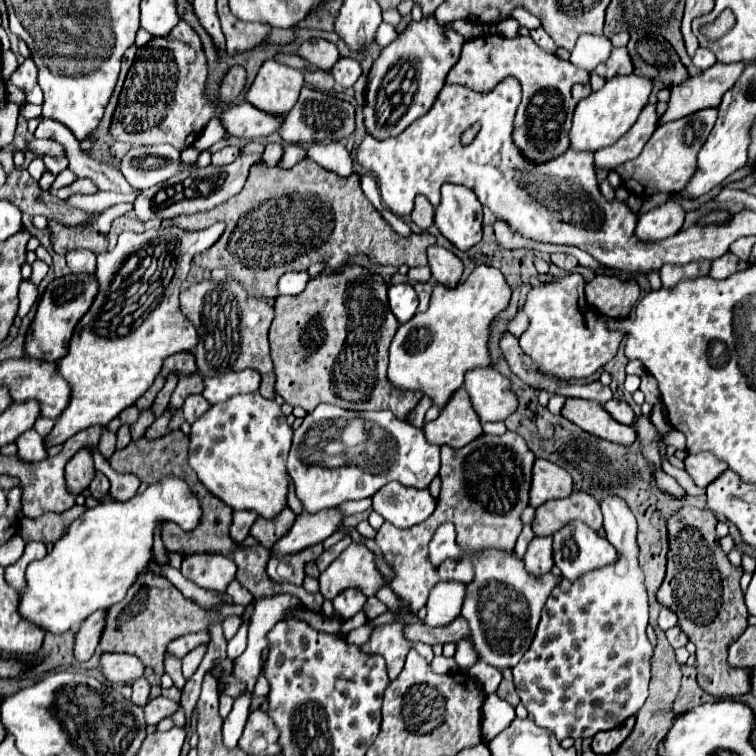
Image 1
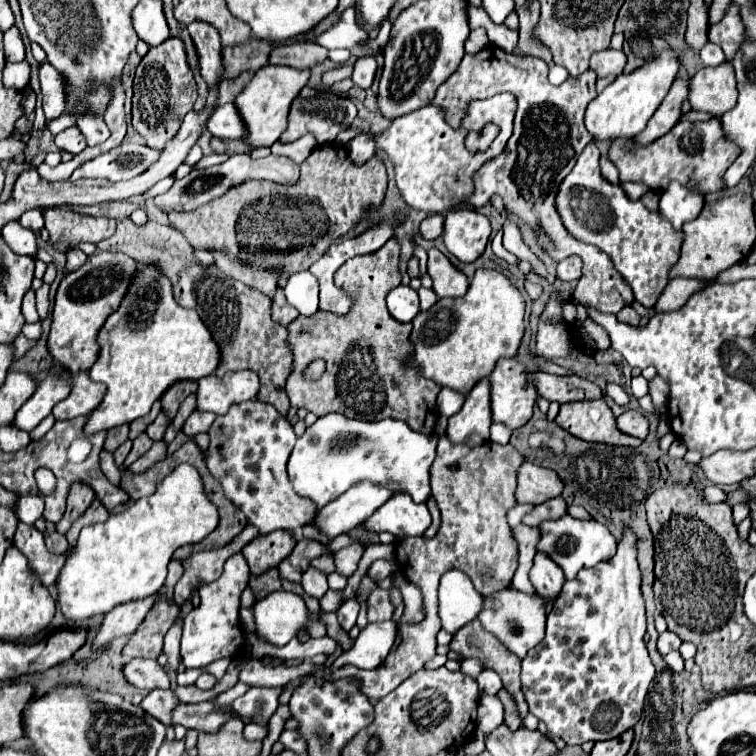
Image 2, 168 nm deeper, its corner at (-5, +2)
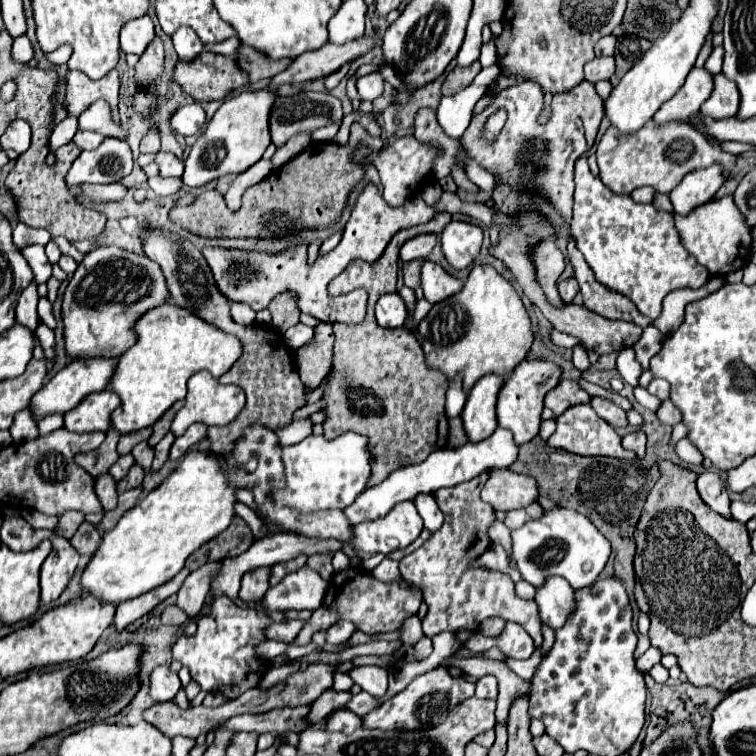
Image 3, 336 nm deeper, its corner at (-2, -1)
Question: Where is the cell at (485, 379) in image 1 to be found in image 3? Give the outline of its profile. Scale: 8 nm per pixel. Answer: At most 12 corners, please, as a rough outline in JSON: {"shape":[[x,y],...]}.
{"shape":[[523,359],[497,395],[497,421],[527,443],[543,397],[561,379],[549,361]]}

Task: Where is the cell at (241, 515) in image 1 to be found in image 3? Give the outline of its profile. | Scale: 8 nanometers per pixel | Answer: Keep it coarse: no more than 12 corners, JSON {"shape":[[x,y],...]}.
{"shape":[[219,561],[189,573],[177,605],[197,617],[211,591]]}

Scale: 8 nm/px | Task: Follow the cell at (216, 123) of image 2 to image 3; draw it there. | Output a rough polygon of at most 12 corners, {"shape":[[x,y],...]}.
{"shape":[[199,103],[183,105],[171,117],[183,137],[203,133],[207,123]]}

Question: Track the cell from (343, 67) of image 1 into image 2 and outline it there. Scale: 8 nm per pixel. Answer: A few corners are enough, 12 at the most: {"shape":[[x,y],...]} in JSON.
{"shape":[[358,58],[352,74],[354,86],[364,90],[374,82],[374,58]]}

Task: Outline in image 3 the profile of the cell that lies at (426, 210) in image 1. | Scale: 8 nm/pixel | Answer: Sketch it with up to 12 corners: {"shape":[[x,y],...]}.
{"shape":[[435,233],[417,235],[401,247],[401,261],[425,259]]}

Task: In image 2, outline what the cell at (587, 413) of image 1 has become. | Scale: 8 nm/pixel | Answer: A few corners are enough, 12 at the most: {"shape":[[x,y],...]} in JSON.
{"shape":[[604,398],[568,402],[554,420],[584,442],[636,448]]}

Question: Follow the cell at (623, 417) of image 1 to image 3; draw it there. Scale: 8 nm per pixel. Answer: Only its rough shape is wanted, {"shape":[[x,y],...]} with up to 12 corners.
{"shape":[[643,429],[623,435],[625,449],[635,451],[637,457],[645,455]]}

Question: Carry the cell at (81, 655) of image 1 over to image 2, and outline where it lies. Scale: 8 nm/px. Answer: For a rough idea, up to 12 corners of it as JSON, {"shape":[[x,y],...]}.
{"shape":[[158,596],[118,604],[106,614],[94,646],[134,632]]}

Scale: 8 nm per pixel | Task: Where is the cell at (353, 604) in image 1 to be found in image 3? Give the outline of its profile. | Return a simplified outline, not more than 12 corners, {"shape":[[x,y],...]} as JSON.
{"shape":[[341,619],[327,629],[327,643],[343,643],[355,631],[351,621]]}

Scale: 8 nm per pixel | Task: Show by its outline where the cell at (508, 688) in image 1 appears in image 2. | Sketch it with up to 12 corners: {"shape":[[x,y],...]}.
{"shape":[[506,690],[498,698],[504,706],[504,724],[510,732],[520,726],[518,710]]}

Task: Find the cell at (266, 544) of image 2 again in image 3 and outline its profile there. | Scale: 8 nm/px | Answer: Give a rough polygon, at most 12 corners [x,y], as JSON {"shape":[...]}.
{"shape":[[271,567],[247,571],[241,601],[261,601],[269,589]]}

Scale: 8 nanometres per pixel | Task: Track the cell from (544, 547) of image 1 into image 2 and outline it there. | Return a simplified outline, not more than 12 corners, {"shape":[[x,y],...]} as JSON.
{"shape":[[536,554],[530,582],[554,602],[566,578],[548,556]]}

